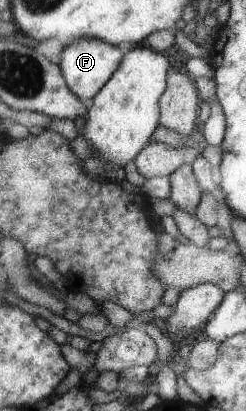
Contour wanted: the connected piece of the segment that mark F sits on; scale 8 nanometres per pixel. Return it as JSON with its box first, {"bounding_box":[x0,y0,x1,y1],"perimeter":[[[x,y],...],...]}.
{"bounding_box":[60,39,126,104],"perimeter":[[[77,39],[60,51],[60,70],[64,81],[84,104],[87,104],[93,95],[104,86],[104,83],[116,73],[120,66],[121,57],[125,55],[126,47],[119,47],[111,43],[103,43],[101,39]]]}

